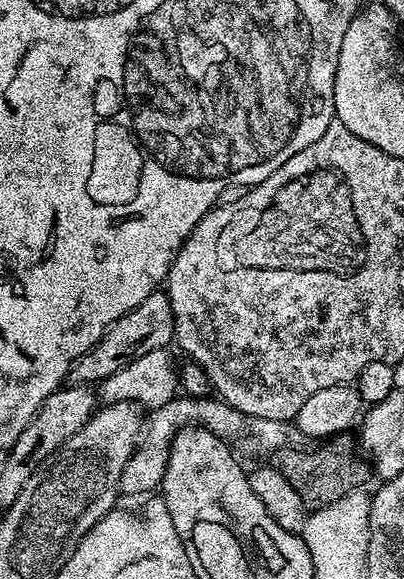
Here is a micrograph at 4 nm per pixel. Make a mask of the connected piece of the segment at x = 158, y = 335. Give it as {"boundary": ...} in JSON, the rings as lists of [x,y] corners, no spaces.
{"boundary":[[[165,289],[153,290],[139,306],[132,308],[132,312],[116,319],[89,352],[73,362],[70,371],[66,373],[66,382],[71,386],[93,387],[108,376],[112,376],[112,372],[124,368],[124,364],[144,356],[147,352],[167,349],[174,341],[172,304],[168,300]]]}

